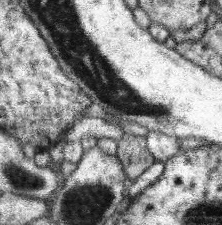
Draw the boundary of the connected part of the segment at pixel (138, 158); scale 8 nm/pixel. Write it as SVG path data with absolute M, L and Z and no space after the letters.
M132 133L122 135L116 154L121 158L130 180L140 178L157 161L147 145L146 136L133 136Z

